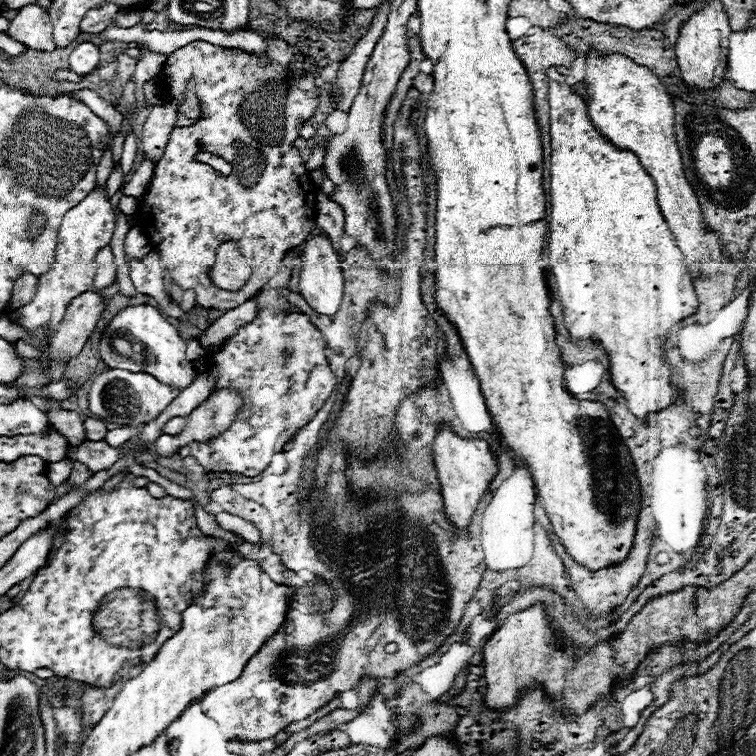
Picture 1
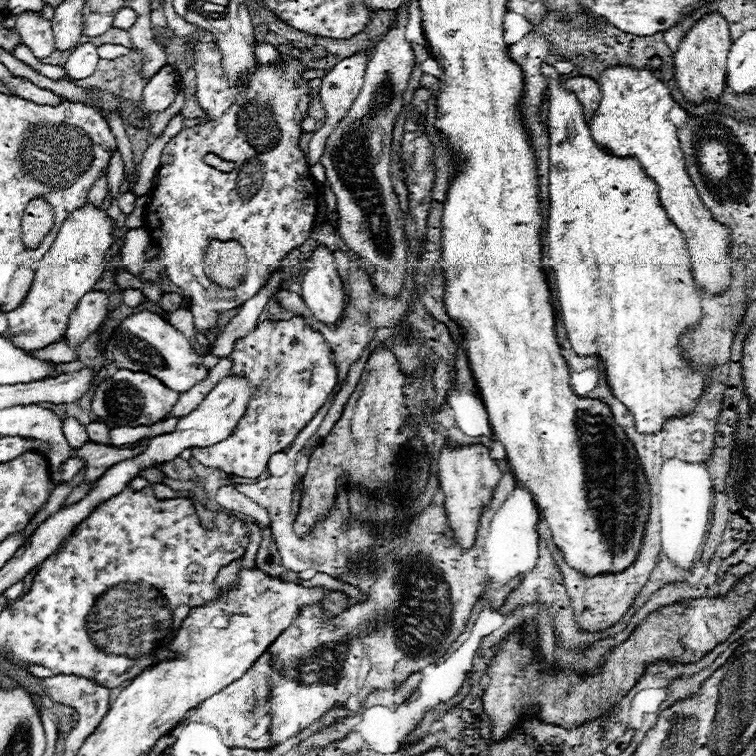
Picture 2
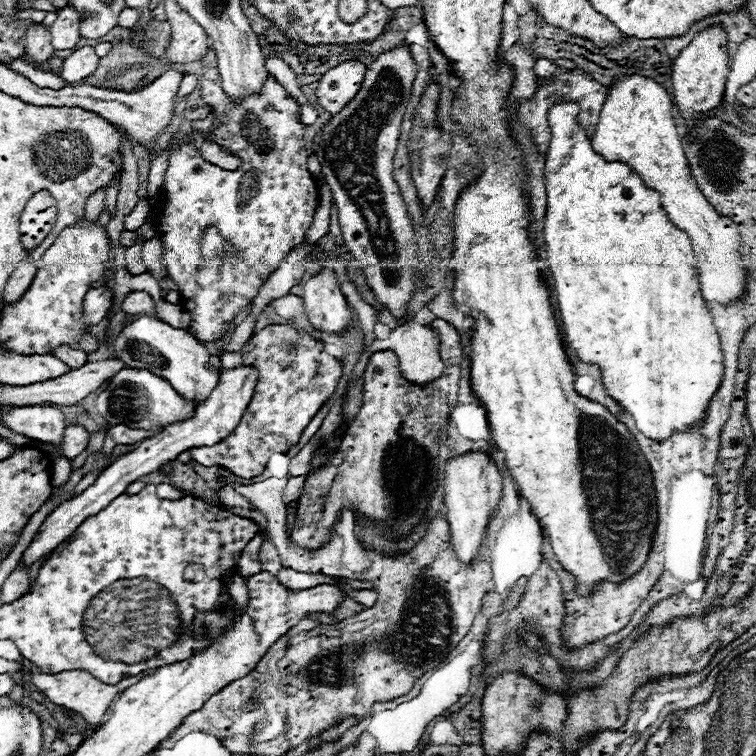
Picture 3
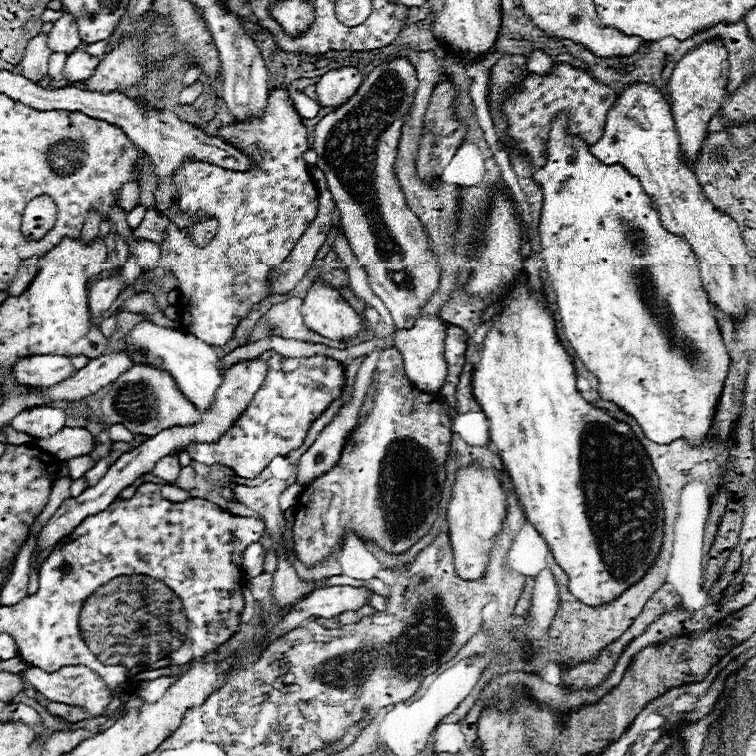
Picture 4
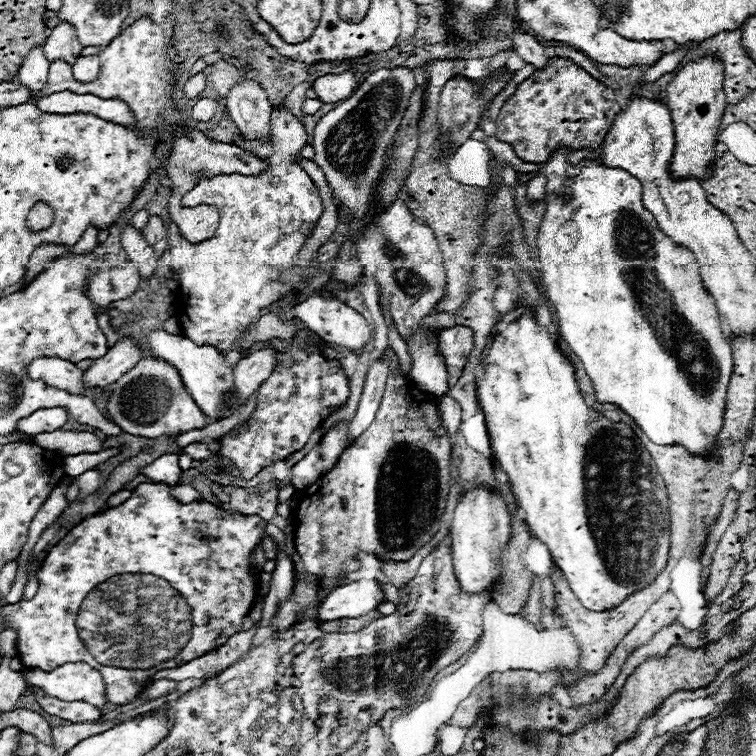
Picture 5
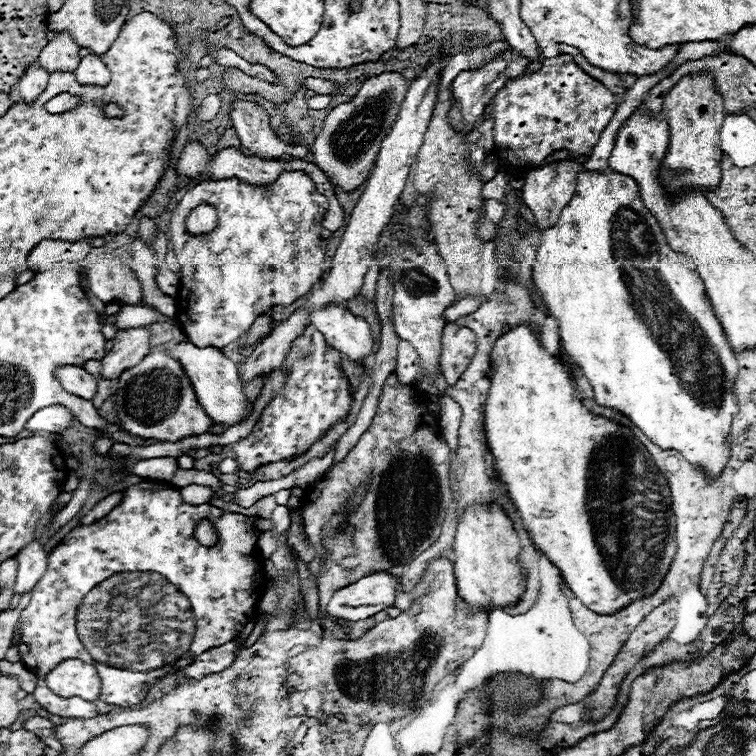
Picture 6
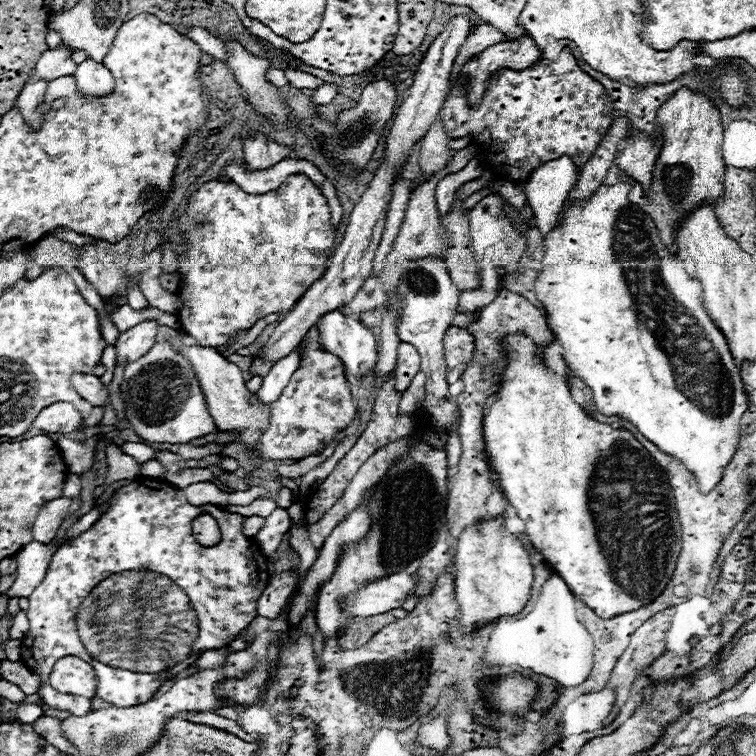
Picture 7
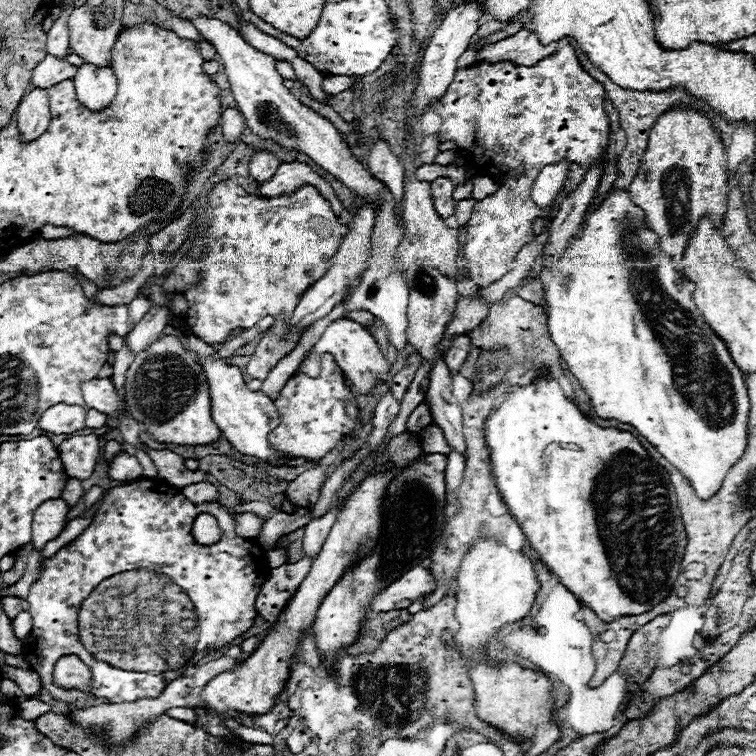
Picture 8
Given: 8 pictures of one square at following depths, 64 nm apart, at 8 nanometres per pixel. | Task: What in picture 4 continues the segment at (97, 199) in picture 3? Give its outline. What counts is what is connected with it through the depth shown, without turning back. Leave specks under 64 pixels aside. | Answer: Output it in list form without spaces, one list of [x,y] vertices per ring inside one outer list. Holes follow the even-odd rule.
[[[90,212],[82,230],[82,240],[92,242],[98,236],[98,226],[100,226],[100,216],[96,212]]]

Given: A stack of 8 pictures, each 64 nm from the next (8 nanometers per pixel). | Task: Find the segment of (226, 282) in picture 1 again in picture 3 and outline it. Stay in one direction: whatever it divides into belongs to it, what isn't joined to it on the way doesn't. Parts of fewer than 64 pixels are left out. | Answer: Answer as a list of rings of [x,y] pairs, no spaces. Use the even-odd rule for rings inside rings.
[[[208,226],[208,228],[202,232],[200,248],[202,248],[204,256],[212,258],[212,256],[214,256],[214,252],[216,252],[216,250],[222,250],[224,246],[226,246],[226,248],[230,248],[230,246],[222,240],[222,236],[218,234],[218,228],[216,228],[216,226]]]

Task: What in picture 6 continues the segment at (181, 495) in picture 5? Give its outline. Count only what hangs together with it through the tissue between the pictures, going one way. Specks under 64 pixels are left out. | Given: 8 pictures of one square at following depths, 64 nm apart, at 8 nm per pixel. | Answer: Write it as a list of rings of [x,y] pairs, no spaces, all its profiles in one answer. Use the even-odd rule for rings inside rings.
[[[190,484],[180,488],[180,494],[186,504],[206,504],[210,498],[218,498],[218,494],[210,486],[200,486],[200,484]]]

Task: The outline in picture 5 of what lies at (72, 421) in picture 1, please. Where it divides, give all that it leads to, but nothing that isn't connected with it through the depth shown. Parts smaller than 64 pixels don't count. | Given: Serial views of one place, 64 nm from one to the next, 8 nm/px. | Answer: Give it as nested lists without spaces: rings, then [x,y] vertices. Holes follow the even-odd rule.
[[[56,430],[56,432],[38,434],[34,438],[34,442],[40,444],[42,448],[60,452],[62,456],[76,456],[82,452],[100,452],[102,450],[102,440],[92,432]]]

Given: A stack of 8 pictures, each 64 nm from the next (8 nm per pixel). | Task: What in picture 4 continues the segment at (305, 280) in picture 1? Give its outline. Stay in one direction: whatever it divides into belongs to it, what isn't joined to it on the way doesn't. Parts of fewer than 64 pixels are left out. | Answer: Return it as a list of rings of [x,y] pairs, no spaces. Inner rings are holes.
[[[316,282],[300,306],[304,324],[324,338],[344,342],[364,332],[364,318],[330,286]]]

